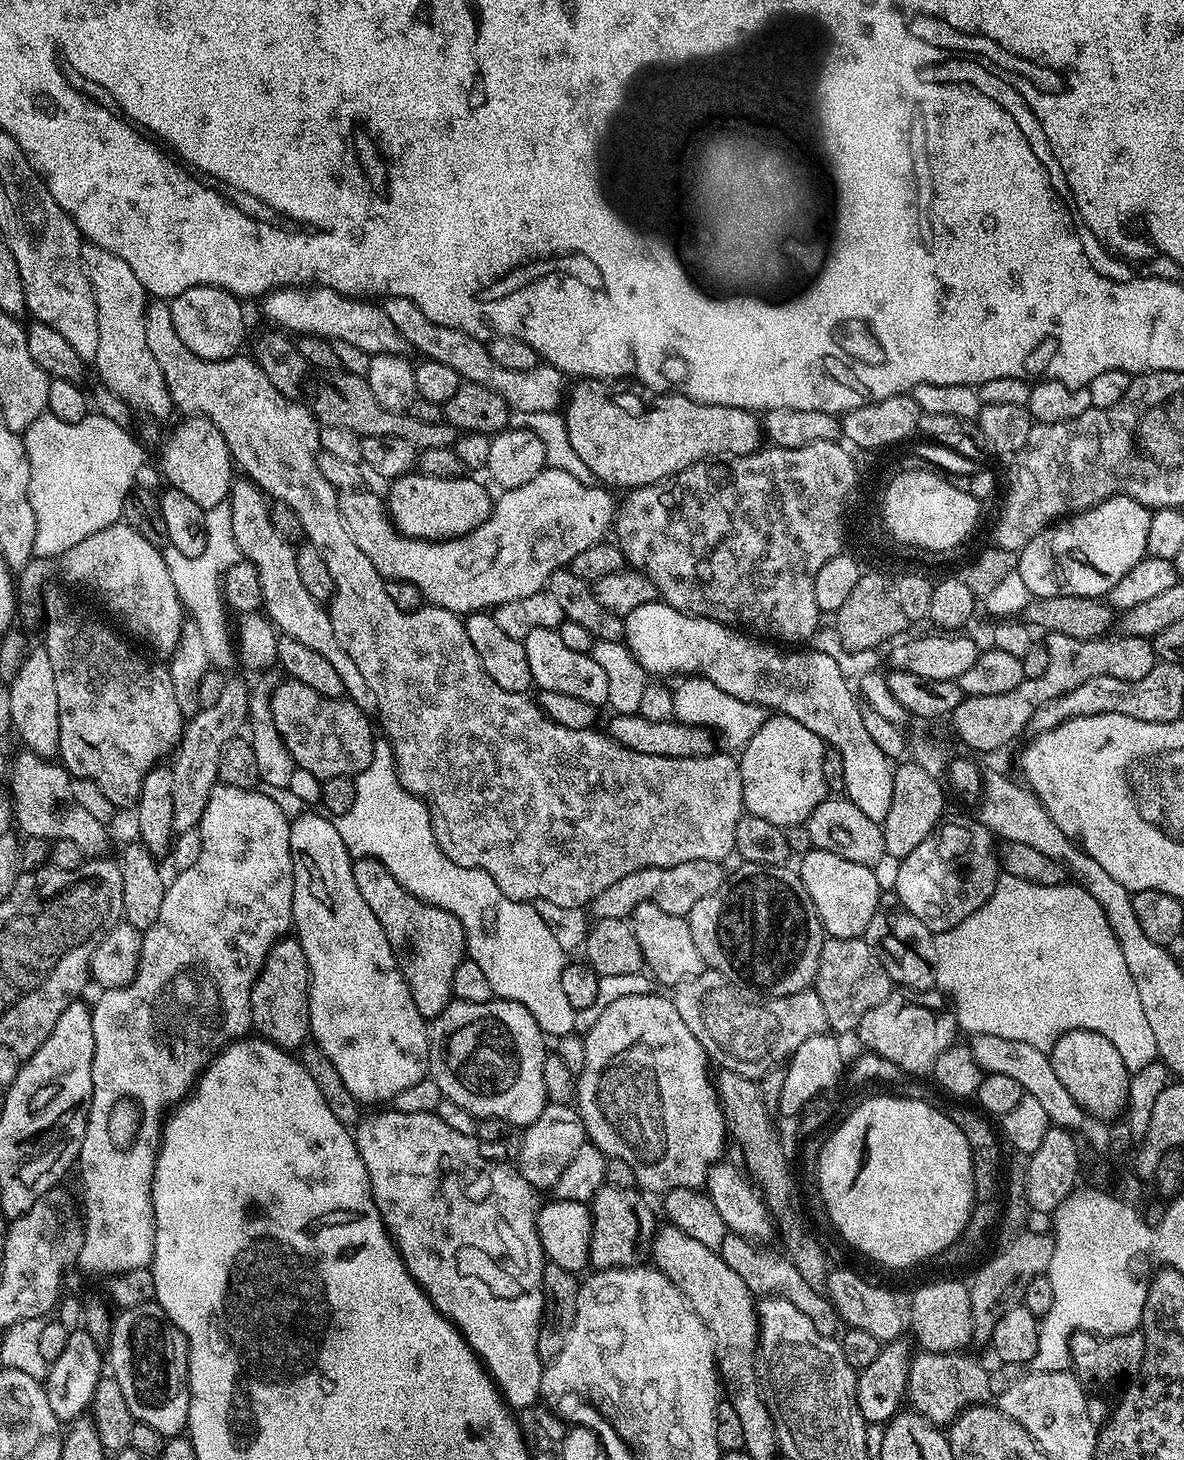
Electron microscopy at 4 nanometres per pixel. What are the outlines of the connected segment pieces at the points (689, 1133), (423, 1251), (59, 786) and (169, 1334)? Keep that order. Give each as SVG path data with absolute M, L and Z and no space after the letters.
M630 994L630 998L618 998L618 1002L610 1002L610 1006L599 1009L598 1015L593 1019L588 1031L583 1033L584 1049L586 1050L586 1062L576 1077L576 1099L578 1111L584 1123L585 1137L598 1146L607 1157L622 1158L634 1170L634 1178L637 1185L645 1193L663 1194L675 1188L699 1188L703 1189L708 1182L708 1169L713 1164L721 1163L724 1152L724 1139L729 1139L728 1124L724 1120L724 1106L720 1103L720 1096L716 1092L713 1077L708 1077L708 1064L710 1057L704 1047L690 1034L690 1026L682 1022L678 1010L672 1005L667 995L659 994Z
M376 1110L373 1116L365 1115L361 1119L360 1123L355 1125L354 1135L356 1137L356 1145L358 1146L358 1154L362 1154L362 1162L366 1166L366 1174L370 1178L370 1186L372 1187L372 1193L374 1194L374 1202L378 1206L378 1214L382 1218L382 1222L386 1226L388 1235L396 1244L396 1249L400 1251L400 1256L404 1260L406 1270L414 1277L418 1282L418 1286L424 1293L426 1293L432 1300L432 1305L451 1322L455 1328L464 1336L464 1341L467 1342L474 1349L476 1355L480 1357L480 1361L484 1363L485 1368L492 1375L492 1381L496 1383L497 1388L504 1393L504 1401L507 1402L509 1408L513 1410L528 1410L537 1403L536 1399L541 1399L542 1393L540 1391L540 1383L542 1382L542 1374L544 1373L545 1361L540 1359L538 1354L538 1334L540 1333L540 1319L544 1316L544 1291L541 1290L542 1286L542 1274L544 1273L544 1266L546 1263L546 1257L542 1246L540 1245L540 1239L538 1238L538 1230L536 1229L536 1219L540 1213L540 1206L542 1203L541 1193L537 1189L530 1186L530 1182L526 1182L526 1178L522 1178L520 1173L516 1171L515 1167L509 1166L508 1168L504 1164L495 1164L492 1160L487 1160L486 1157L480 1153L481 1145L477 1143L475 1139L466 1134L458 1134L458 1130L453 1130L450 1126L446 1126L446 1122L442 1122L442 1118L437 1116L435 1112L427 1112L426 1114L402 1114L395 1110L387 1110L388 1112L380 1112L384 1110Z
M20 750L16 761L11 761L11 776L10 795L14 824L25 837L37 836L51 842L57 839L58 834L62 834L63 839L78 845L84 851L85 857L100 858L107 853L104 851L108 848L109 825L94 818L94 814L88 813L78 803L78 798L74 798L73 777L68 775L68 770L63 764L47 756Z
M151 1302L134 1305L117 1311L112 1321L112 1334L106 1345L106 1360L110 1365L110 1375L122 1386L122 1395L126 1398L126 1406L130 1406L132 1419L154 1426L158 1434L165 1438L179 1436L188 1427L190 1414L190 1390L188 1389L188 1343L170 1322L170 1318L158 1303Z

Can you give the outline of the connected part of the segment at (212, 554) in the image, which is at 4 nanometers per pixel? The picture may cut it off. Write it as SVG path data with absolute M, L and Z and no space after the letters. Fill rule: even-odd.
M229 501L217 504L217 508L224 508L224 516L216 516L216 506L205 511L207 540L200 556L186 559L184 555L178 555L169 544L161 549L166 568L170 571L170 578L173 579L175 592L191 621L198 626L199 634L206 645L208 661L215 669L230 665L234 658L234 648L226 620L228 608L224 603L222 575L240 559L233 540ZM216 524L220 524L220 528L224 528L224 532L228 532L228 536L212 536L212 528L216 528Z

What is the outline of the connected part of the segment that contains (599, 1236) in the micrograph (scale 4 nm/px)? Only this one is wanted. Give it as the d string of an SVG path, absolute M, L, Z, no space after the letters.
M607 1182L593 1194L590 1201L592 1233L588 1255L588 1263L593 1269L635 1268L649 1259L658 1216L656 1220L647 1199L649 1197L636 1188L623 1188Z

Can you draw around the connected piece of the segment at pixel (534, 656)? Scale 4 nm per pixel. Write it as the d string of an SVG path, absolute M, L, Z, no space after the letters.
M557 629L530 630L530 634L526 634L522 643L526 650L526 662L530 662L533 685L540 692L554 690L558 694L566 694L570 698L580 698L582 702L590 702L597 706L607 705L610 690L602 666L598 666L598 662L594 662L591 654L570 650L562 642Z

